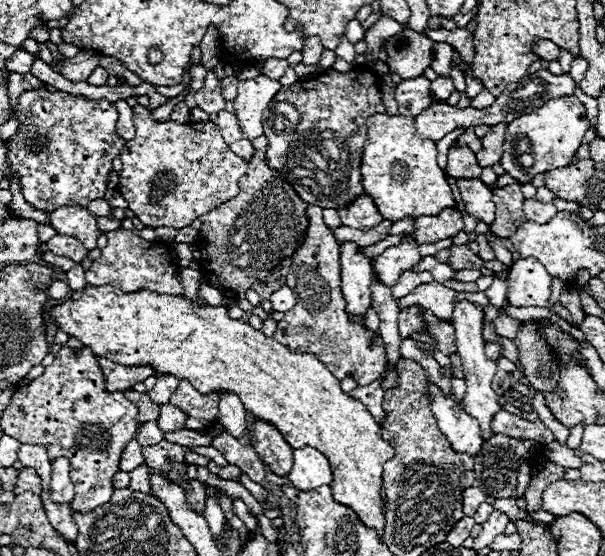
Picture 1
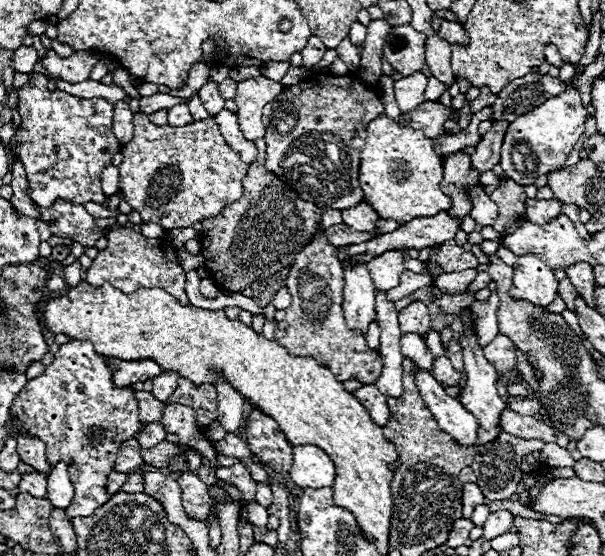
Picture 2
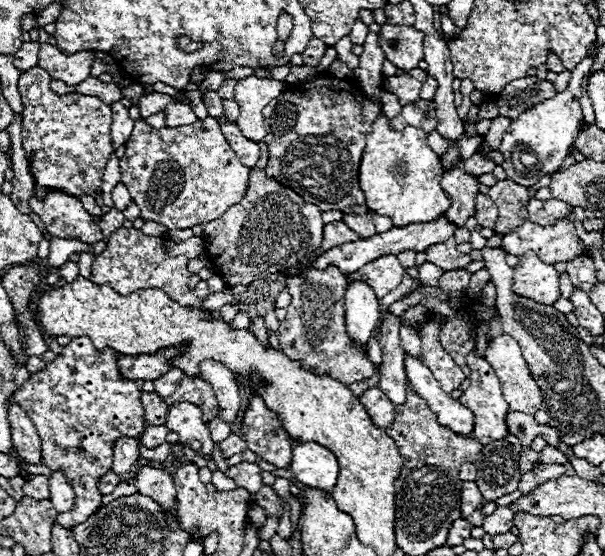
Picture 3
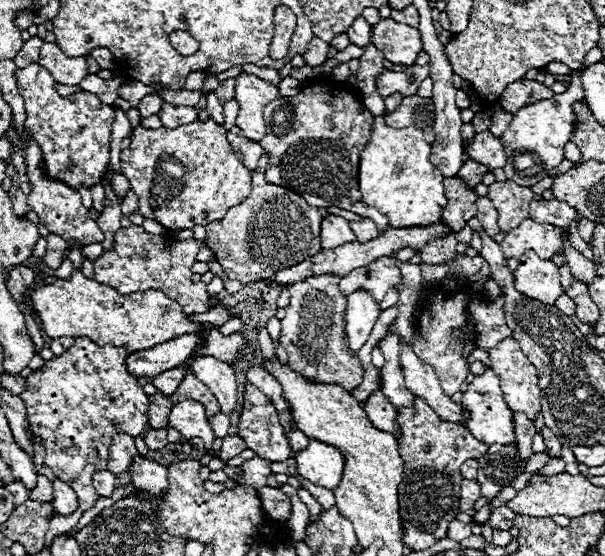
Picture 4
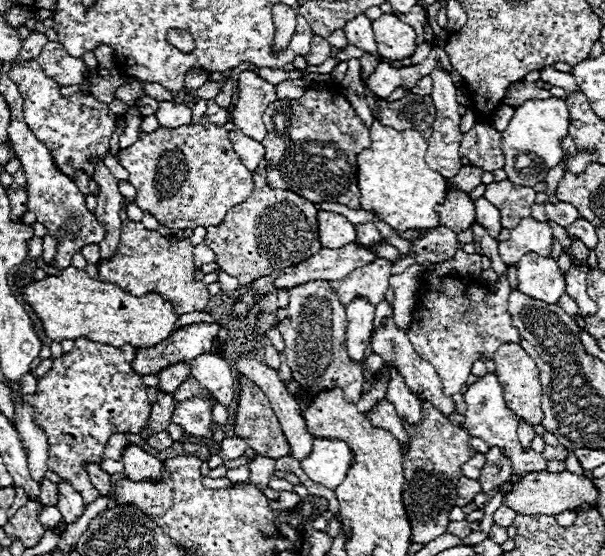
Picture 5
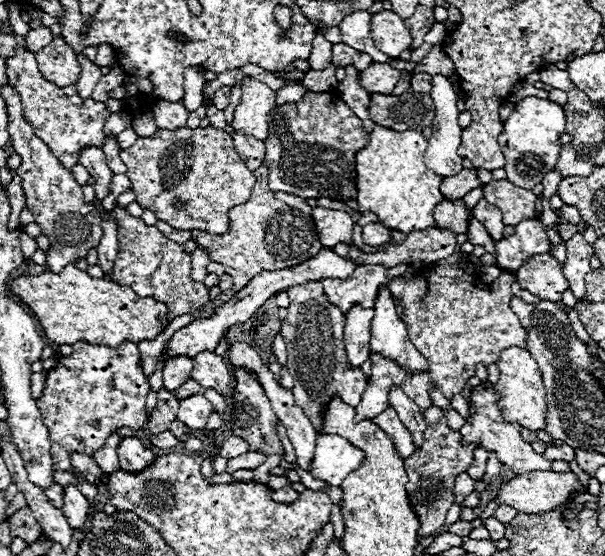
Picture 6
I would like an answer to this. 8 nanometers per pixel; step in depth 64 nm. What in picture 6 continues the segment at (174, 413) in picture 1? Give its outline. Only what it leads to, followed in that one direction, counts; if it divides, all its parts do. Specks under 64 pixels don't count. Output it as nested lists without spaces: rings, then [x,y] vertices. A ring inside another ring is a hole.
[[[202,394],[180,400],[178,420],[184,422],[192,430],[204,430],[210,414],[212,414],[212,404]]]

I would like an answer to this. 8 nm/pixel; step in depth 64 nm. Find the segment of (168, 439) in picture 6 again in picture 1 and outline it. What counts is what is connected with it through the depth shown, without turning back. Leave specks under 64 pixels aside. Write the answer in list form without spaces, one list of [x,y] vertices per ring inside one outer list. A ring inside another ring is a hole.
[[[144,422],[136,434],[136,440],[140,442],[140,446],[154,446],[164,440],[164,432],[160,430],[158,422]]]

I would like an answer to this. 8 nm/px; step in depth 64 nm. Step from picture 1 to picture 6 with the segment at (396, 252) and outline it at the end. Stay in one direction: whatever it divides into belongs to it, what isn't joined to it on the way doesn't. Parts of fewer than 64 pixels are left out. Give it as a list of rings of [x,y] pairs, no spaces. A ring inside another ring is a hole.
[[[358,266],[348,278],[324,278],[324,294],[328,302],[336,304],[344,314],[360,304],[362,308],[372,308],[378,296],[378,286],[386,284],[386,268],[384,266]]]

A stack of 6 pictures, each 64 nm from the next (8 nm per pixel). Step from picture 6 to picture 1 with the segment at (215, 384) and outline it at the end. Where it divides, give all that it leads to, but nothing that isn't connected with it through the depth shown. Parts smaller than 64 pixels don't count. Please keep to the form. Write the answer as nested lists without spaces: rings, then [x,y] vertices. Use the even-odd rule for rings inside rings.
[[[230,392],[220,394],[218,410],[220,410],[218,422],[224,426],[224,430],[230,432],[234,438],[240,438],[242,432],[246,430],[246,408],[240,402],[240,398]]]

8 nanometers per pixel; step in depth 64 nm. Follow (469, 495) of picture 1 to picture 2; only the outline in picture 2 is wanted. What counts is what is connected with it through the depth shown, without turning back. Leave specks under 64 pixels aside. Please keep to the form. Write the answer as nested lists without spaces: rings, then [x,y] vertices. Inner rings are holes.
[[[472,482],[464,484],[464,490],[462,490],[462,516],[464,518],[470,518],[474,508],[478,504],[486,504],[486,502],[488,500],[482,496],[482,492],[480,492],[480,488],[476,484],[472,484]]]

